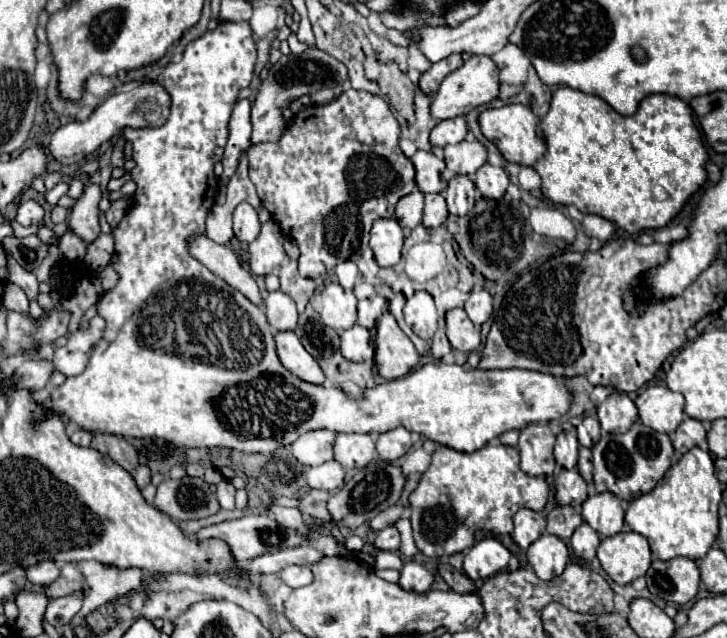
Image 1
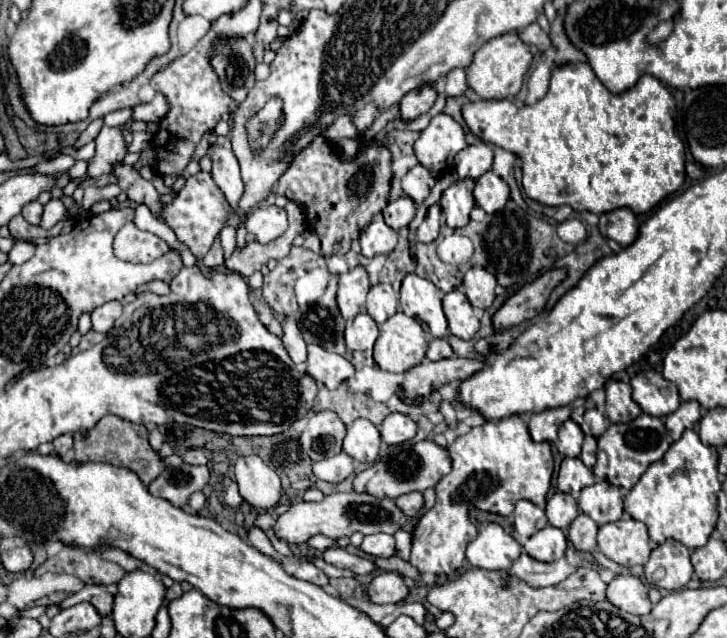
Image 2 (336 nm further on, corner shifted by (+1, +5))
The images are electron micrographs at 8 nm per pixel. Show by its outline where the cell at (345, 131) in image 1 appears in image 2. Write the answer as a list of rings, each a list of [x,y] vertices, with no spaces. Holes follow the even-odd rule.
[[[314,136],[312,144],[308,148],[300,150],[296,156],[292,156],[286,172],[280,176],[280,180],[274,184],[272,194],[286,196],[288,200],[300,204],[306,210],[306,220],[310,228],[318,234],[320,238],[320,256],[342,256],[350,250],[352,240],[360,236],[360,232],[374,220],[376,214],[384,210],[384,206],[390,202],[390,192],[392,192],[392,154],[384,144],[376,144],[374,140],[364,144],[362,152],[358,152],[354,158],[346,160],[342,158],[336,148],[324,138],[324,136]]]

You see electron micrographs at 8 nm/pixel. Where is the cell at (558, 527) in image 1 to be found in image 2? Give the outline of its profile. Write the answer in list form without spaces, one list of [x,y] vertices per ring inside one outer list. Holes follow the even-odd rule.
[[[554,492],[554,496],[546,504],[546,516],[552,526],[566,532],[572,520],[578,516],[578,504],[570,494]]]

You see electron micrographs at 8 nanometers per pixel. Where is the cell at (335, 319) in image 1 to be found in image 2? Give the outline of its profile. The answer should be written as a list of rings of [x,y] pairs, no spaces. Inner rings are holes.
[[[356,266],[354,270],[340,276],[336,300],[344,320],[352,320],[362,310],[368,290],[370,290],[368,274],[362,266]]]

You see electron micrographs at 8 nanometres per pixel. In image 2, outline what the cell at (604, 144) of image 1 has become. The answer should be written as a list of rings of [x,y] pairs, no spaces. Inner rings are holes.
[[[564,64],[552,70],[546,98],[532,106],[518,108],[512,100],[478,100],[462,108],[468,128],[482,140],[514,152],[522,162],[524,192],[546,206],[568,204],[574,210],[604,214],[616,208],[630,208],[634,214],[648,214],[684,182],[684,144],[674,128],[670,106],[674,98],[654,76],[640,76],[632,90],[612,94],[596,78],[590,64]]]

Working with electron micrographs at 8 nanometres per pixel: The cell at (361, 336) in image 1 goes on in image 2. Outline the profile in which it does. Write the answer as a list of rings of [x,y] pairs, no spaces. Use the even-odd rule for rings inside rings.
[[[360,312],[344,332],[346,338],[346,348],[348,350],[372,350],[376,338],[378,338],[378,326],[376,322],[368,316],[368,312]]]

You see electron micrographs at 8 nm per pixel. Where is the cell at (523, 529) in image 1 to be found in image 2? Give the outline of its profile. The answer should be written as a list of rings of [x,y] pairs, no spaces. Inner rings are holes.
[[[520,500],[516,502],[514,510],[514,530],[520,538],[530,538],[538,530],[548,526],[548,518],[542,508],[532,504],[530,500]]]

